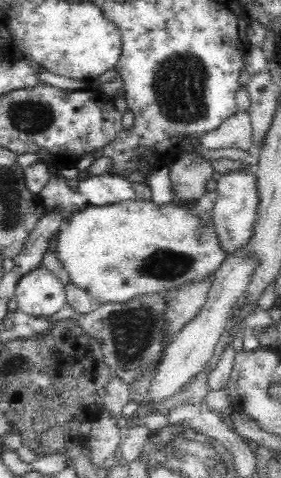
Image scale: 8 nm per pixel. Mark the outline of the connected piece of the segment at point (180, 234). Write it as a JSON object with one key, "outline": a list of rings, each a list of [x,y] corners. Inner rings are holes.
{"outline":[[[141,200],[122,201],[112,205],[86,206],[86,209],[82,209],[72,215],[68,224],[64,224],[58,231],[54,245],[55,257],[58,258],[60,266],[68,273],[72,283],[78,289],[89,293],[96,306],[104,305],[104,303],[124,303],[126,300],[132,299],[132,296],[136,294],[156,293],[158,289],[167,292],[169,289],[174,289],[190,282],[196,282],[198,279],[202,279],[204,275],[214,275],[226,259],[219,248],[218,238],[214,234],[213,221],[202,223],[196,215],[192,214],[192,211],[193,209],[184,210],[184,208],[178,207],[174,202],[159,206],[152,201]]]}

